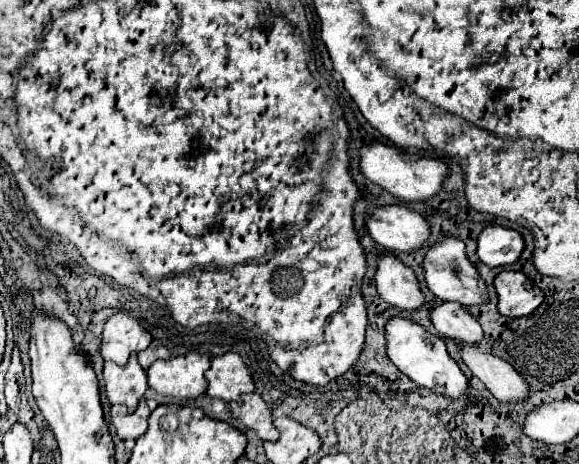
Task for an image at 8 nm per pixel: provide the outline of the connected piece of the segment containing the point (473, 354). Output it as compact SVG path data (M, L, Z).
M462 343L460 357L474 377L502 403L516 403L528 395L528 383L504 359L480 351L476 343Z

